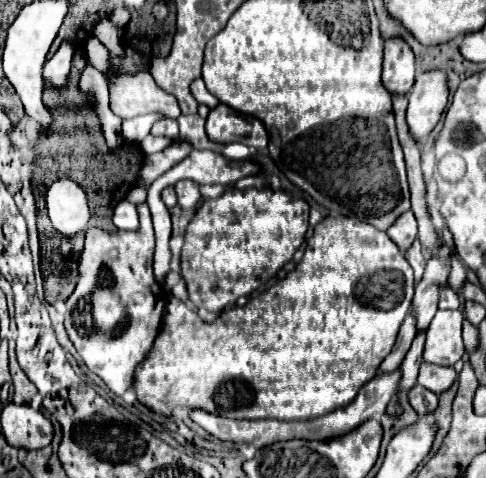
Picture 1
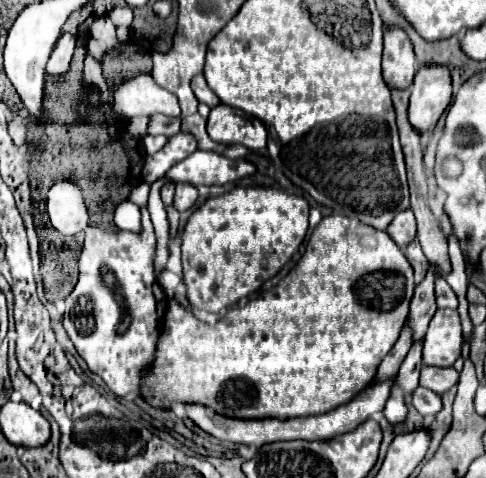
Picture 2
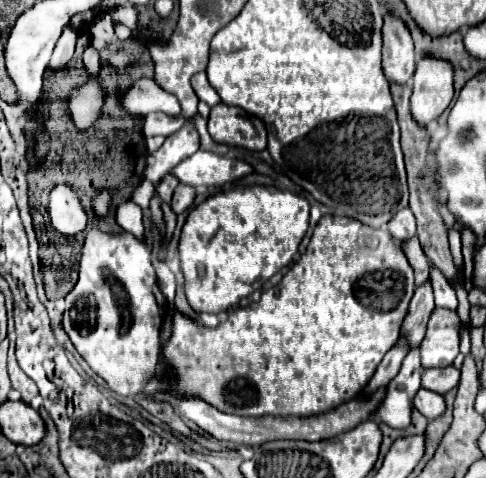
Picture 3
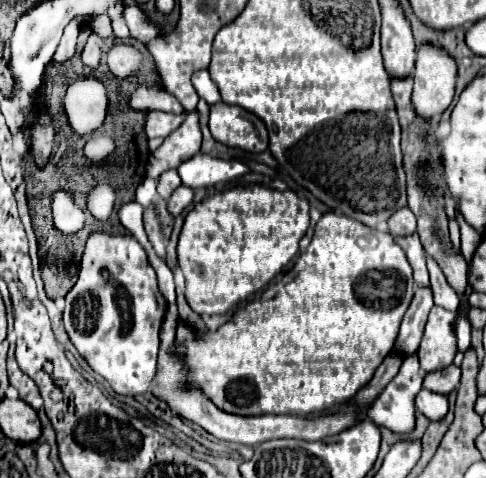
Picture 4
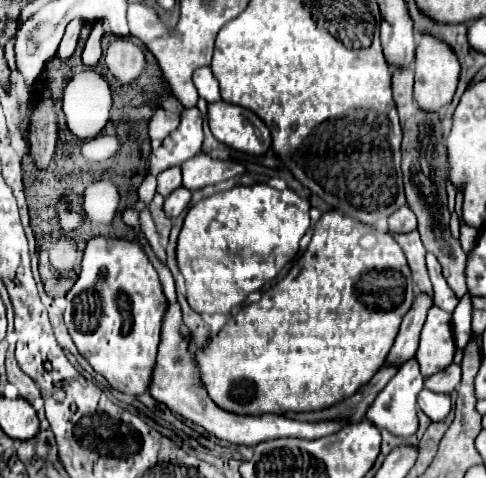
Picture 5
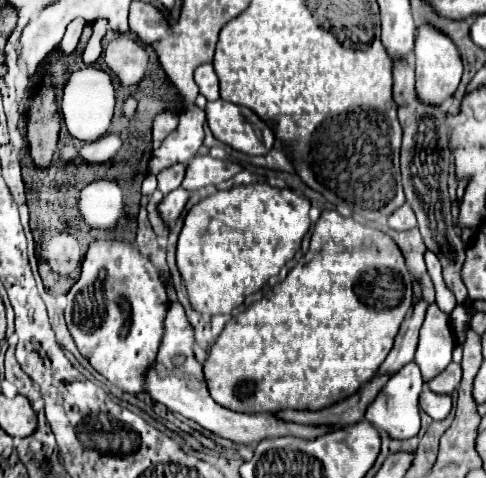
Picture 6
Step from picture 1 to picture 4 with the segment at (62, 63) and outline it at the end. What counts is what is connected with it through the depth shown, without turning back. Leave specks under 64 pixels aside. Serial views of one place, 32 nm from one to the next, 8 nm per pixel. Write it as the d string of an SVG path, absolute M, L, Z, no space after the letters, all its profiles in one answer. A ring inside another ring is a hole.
M72 20L66 30L64 30L64 36L60 40L60 46L54 54L54 62L66 62L74 56L74 48L76 48L76 38L78 38L78 32L80 32L80 24L76 20Z

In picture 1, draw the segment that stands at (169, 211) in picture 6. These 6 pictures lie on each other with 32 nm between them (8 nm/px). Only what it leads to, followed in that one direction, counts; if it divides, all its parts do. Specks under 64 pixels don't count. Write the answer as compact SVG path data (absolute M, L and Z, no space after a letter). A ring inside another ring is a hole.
M180 180L176 182L176 196L178 196L178 206L182 209L184 217L190 221L202 204L200 186L192 184L190 180Z

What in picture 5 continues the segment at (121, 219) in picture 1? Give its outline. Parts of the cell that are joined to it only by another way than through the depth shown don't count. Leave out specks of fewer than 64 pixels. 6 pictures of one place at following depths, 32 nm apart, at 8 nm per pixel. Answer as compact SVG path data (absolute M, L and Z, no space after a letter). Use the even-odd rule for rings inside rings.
M138 202L134 206L128 206L122 212L122 220L136 228L136 236L140 240L143 249L147 253L150 261L158 272L161 284L164 284L164 292L168 298L168 310L164 316L164 324L162 324L162 340L160 340L160 348L158 348L158 360L152 372L152 380L150 380L150 394L154 400L166 404L174 414L184 416L186 420L192 420L194 424L200 424L204 430L208 430L210 434L214 434L216 438L228 440L232 444L244 444L244 446L256 446L264 440L272 440L272 438L304 438L304 440L316 440L328 434L334 434L342 428L342 422L298 422L298 420L290 420L286 416L278 416L278 414L258 414L258 416L244 416L244 414L234 414L234 412L224 412L224 408L216 406L212 402L212 398L208 396L206 388L200 384L200 370L194 362L194 356L190 352L190 344L192 344L192 332L184 326L182 322L182 310L180 304L176 302L175 282L170 270L158 261L144 236L140 234L140 222L138 222L138 214L140 210L145 208L145 204Z

